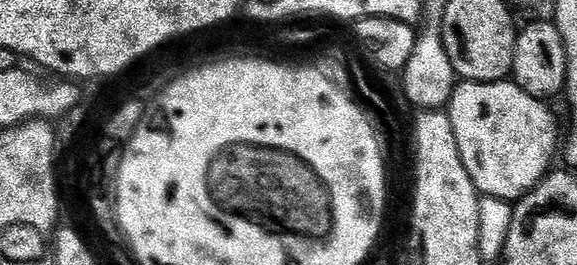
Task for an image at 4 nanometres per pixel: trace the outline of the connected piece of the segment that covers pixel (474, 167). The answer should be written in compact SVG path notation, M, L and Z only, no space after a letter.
M509 79L497 80L491 84L478 84L474 80L455 83L448 105L452 134L456 134L456 146L460 146L464 170L468 170L468 178L472 178L482 196L517 202L551 171L554 147L557 144L559 147L560 140L554 134L554 124L550 121L550 112L546 108L549 107L543 101L528 94Z

